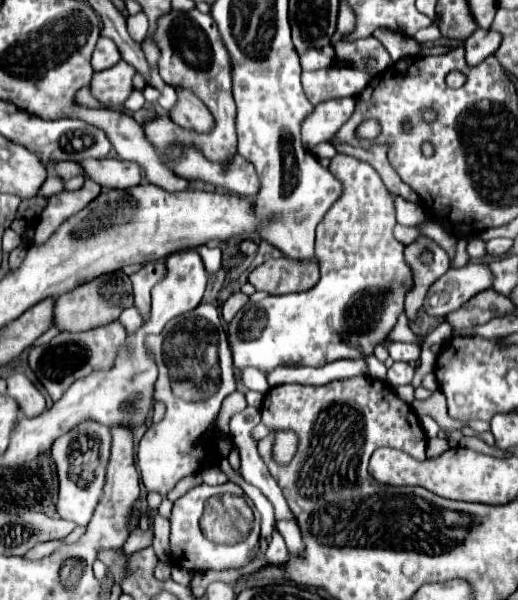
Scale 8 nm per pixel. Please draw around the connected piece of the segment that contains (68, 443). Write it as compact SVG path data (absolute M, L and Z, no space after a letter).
M83 422L83 426L77 426L75 430L71 430L69 438L55 440L51 458L55 460L57 474L59 474L57 512L61 514L63 520L71 520L77 526L89 524L93 510L101 500L105 468L107 468L107 460L109 460L109 446L111 446L109 430L95 422Z

